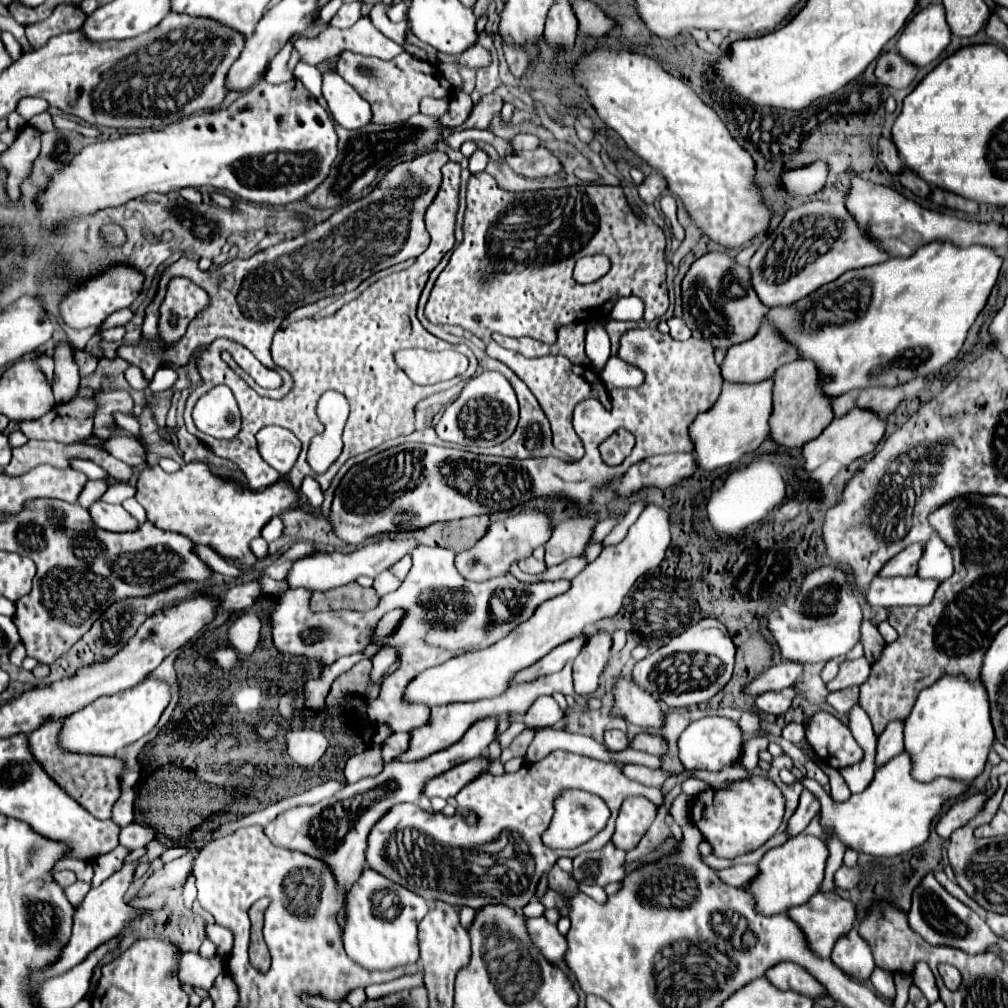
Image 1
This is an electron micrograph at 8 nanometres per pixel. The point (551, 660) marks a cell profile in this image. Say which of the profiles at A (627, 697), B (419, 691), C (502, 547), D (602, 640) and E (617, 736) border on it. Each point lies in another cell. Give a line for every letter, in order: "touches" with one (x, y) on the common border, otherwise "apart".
A: apart
B: touches (548, 653)
C: apart
D: touches (581, 648)
E: apart

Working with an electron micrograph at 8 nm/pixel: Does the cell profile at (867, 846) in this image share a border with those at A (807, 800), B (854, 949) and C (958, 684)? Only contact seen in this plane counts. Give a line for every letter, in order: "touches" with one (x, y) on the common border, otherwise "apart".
A: touches (815, 795)
B: apart
C: touches (932, 779)

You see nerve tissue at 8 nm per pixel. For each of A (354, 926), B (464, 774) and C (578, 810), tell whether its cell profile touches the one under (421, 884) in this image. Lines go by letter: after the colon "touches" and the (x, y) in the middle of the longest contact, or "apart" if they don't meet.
A: touches (399, 884)
B: touches (469, 782)
C: touches (553, 814)

